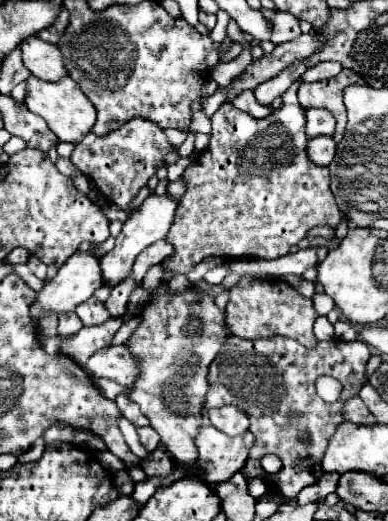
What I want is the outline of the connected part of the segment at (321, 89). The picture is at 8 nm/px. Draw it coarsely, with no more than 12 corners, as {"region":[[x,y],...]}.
{"region":[[343,69],[337,77],[299,87],[305,109],[323,107],[337,119],[335,143],[347,125],[343,89],[365,83],[361,75]]}

